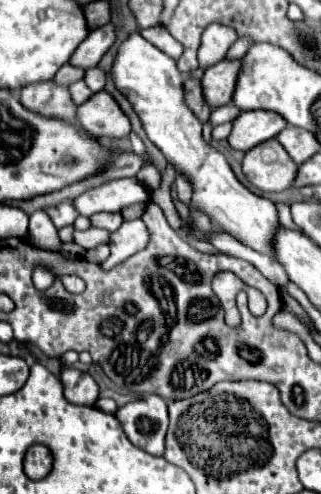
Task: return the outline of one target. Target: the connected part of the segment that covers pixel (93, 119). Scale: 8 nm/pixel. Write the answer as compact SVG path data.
M106 90L96 92L88 102L78 106L78 124L98 138L122 138L128 136L132 126L118 102Z

